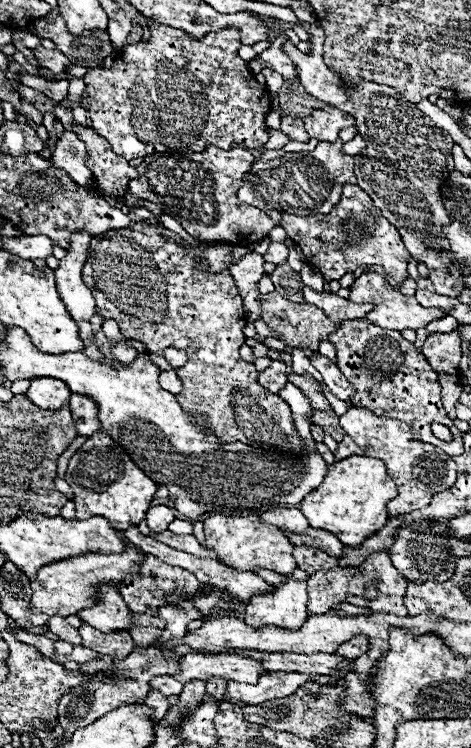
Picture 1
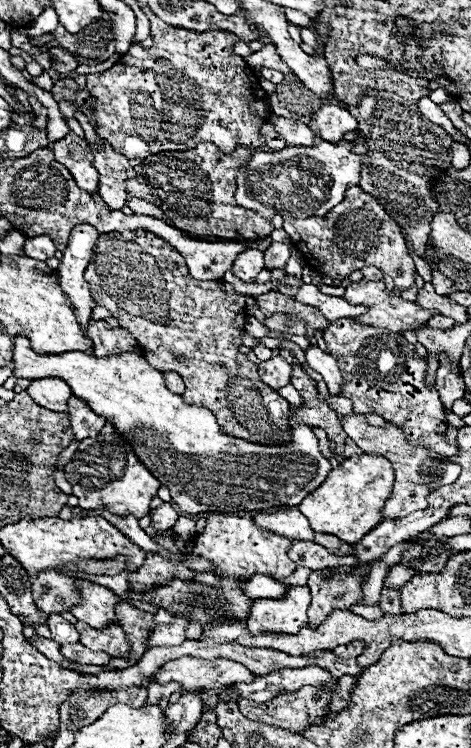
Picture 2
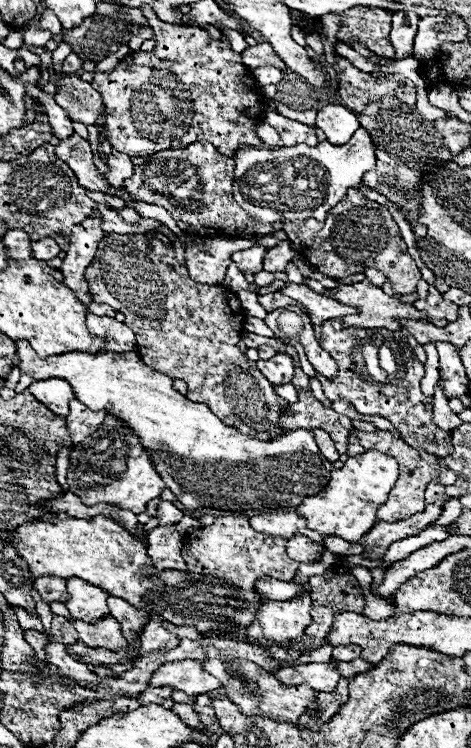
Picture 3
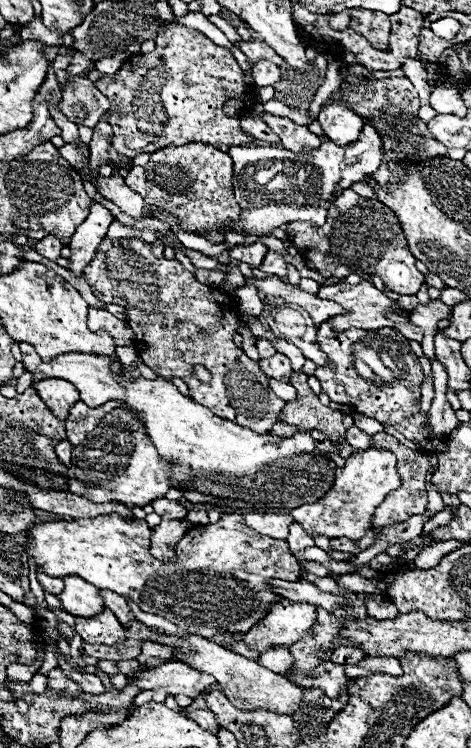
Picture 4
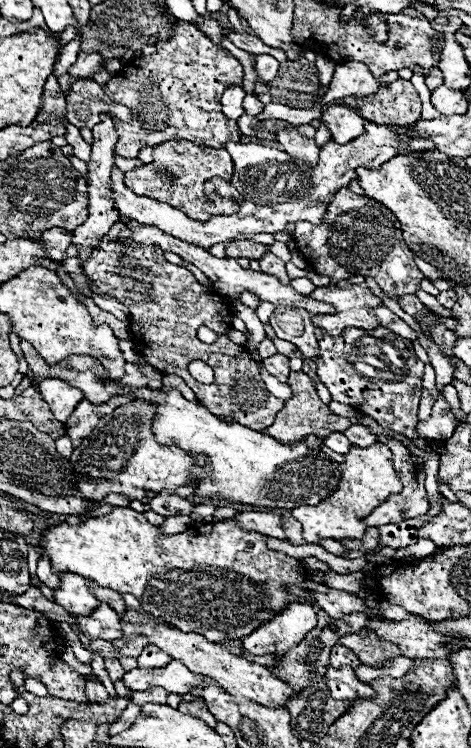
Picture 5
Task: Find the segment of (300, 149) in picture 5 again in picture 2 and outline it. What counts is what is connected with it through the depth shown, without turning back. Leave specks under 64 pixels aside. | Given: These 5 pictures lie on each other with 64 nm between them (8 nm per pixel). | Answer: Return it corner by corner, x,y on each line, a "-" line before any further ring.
272,116
272,124
288,146
314,146
316,134
306,124
284,116

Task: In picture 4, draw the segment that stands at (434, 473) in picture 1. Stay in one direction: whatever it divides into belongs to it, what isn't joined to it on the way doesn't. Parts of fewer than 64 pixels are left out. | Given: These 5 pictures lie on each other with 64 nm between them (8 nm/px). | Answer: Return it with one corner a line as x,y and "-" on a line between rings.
378,432
372,436
372,446
374,448
386,448
390,452
396,454
398,458
398,474
402,478
402,486
396,490
396,492
390,492
386,496
386,500
378,506
378,510
374,512
372,516
372,528
380,528
380,526
390,526
390,524
396,524
396,522
404,522
408,520
410,516
414,514
424,514
426,512
426,472
430,470
430,462
426,458
426,454
418,454
410,448
406,448
404,444
400,444
394,436
386,434
386,432

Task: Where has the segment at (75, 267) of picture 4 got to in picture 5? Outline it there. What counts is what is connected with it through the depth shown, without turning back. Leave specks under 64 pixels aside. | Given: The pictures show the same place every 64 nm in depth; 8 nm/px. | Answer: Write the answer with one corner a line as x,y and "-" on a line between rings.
100,114
100,122
92,128
94,132
94,144
92,144
92,160
88,164
88,218
84,224
80,224
76,230
74,230
74,240
72,244
80,246
78,250
78,258
80,262
86,260
86,256
90,256
90,252
98,246
100,238
104,234
110,232
110,228
118,222
120,218
120,212
116,210
116,204
114,204
114,198
112,198
112,184
110,184
110,172
114,168
114,146
118,142
118,134
116,134
116,128
114,128
114,120
110,114

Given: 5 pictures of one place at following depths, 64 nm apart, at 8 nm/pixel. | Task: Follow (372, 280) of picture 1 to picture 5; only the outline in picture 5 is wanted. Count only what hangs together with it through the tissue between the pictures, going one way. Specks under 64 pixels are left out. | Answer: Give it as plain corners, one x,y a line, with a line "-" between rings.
354,284
350,288
338,288
338,286
318,286
316,288
316,300
320,302
332,302
336,308
334,314
324,316
312,316
312,322
316,328
324,328
328,336
336,338
346,328
378,328
378,320
372,316
372,308
380,306
382,300
370,292
366,284

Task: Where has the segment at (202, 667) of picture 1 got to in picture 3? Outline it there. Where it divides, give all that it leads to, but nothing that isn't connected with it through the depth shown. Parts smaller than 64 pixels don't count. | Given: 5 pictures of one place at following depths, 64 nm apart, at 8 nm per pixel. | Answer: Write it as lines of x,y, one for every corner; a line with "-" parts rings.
178,660
170,664
162,664
150,678
148,686
172,686
174,690
182,690
188,696
196,698
198,694
206,694
210,690
220,688
222,684
210,676
198,660

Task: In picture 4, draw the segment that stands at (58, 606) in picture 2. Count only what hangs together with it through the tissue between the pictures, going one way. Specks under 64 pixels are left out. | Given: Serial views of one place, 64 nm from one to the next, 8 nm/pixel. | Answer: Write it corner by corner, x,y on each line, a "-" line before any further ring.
42,570
38,572
38,582
42,584
44,592
50,592
50,594
58,594
58,592
62,592
62,588
64,588
64,584
62,584
62,578
48,576
48,574
44,574

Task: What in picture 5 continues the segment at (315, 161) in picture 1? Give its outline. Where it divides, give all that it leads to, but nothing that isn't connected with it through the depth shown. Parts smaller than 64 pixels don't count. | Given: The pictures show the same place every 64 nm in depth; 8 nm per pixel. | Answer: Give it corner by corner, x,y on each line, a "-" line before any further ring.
366,122
366,134
348,142
348,144
336,144
328,142
320,150
320,160
314,168
306,168
306,164
294,164
286,152
254,144
254,142
226,142
226,150
230,152
234,160
234,176
232,184
238,188
242,200
238,200
240,210
236,214
220,214
212,216
206,222
198,222
182,214
180,210
152,200
148,196
136,196
122,184
122,172
114,168
112,174
112,192
116,200
116,208
122,216
138,220
142,224
154,224
162,228
164,232
170,232
170,236
178,236
180,240
186,240
188,244
196,244
202,248
212,248
214,244
226,242
236,238
238,234
274,234
286,230
288,222
322,222
322,212
326,210
326,204
338,192
342,186
348,186
350,180
356,178
356,168
380,168
386,160
394,158
400,150
398,140
398,126
380,126
374,122

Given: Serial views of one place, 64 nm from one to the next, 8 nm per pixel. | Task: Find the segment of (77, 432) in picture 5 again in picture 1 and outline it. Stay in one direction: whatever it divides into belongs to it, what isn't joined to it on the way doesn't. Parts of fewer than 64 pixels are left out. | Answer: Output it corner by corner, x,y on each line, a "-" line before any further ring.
70,396
72,420
78,430
78,436
92,436
98,432
98,408
90,406
90,398
86,396

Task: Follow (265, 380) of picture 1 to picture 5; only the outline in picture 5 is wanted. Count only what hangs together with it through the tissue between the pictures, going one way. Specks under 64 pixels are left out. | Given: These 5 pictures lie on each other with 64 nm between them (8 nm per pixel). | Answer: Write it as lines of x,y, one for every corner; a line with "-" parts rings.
274,354
274,356
270,356
270,358
264,358
262,360
264,362
264,368
272,374
272,376
276,376
280,382
286,382
288,380
288,374
290,374
290,358
288,356
284,356
284,354

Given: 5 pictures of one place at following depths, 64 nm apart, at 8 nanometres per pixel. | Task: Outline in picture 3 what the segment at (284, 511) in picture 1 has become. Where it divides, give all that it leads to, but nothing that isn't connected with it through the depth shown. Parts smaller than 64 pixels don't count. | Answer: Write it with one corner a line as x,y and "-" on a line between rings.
277,512
262,514
262,516
250,516
250,526
254,530
258,530
258,532
264,532
264,534
285,539
291,538
296,532
301,532
323,546
322,535
308,529
306,520
298,516
296,512

